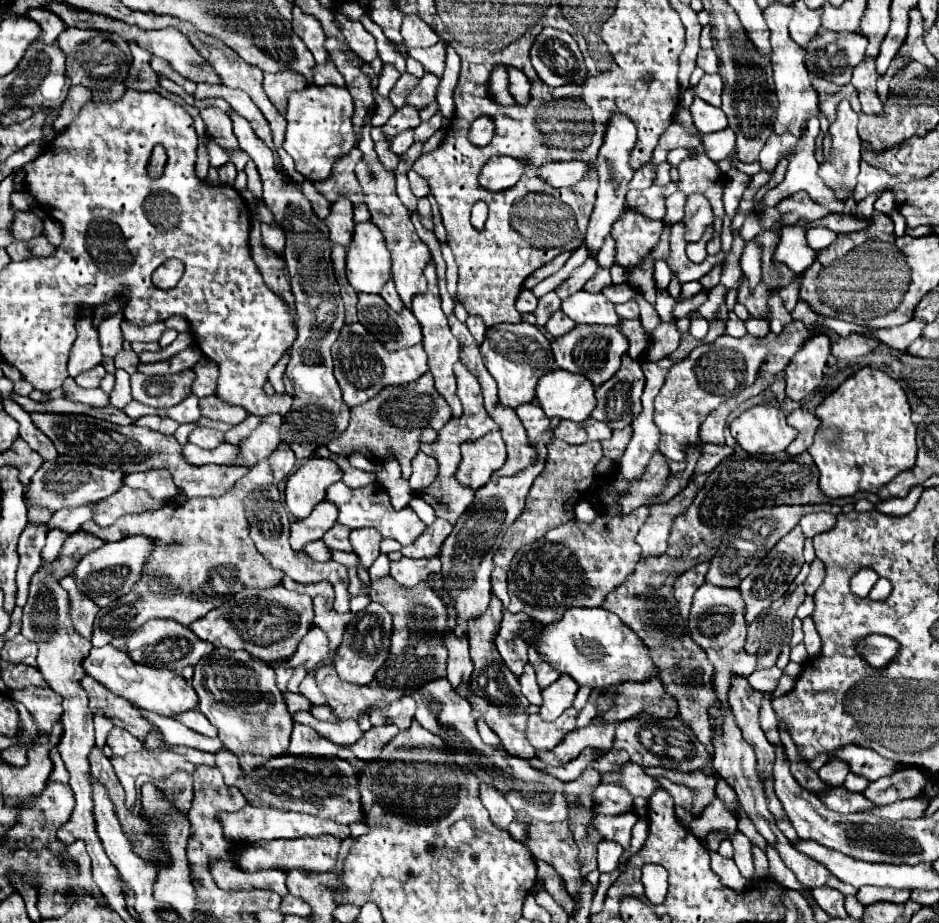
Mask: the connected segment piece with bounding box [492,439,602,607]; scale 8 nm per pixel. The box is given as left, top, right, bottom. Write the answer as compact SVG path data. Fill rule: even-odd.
M552 439L548 445L548 459L542 475L532 483L530 495L526 497L526 509L516 519L516 523L510 527L510 531L504 535L504 545L494 555L494 573L492 573L492 595L498 597L504 607L508 603L506 593L506 573L512 557L522 545L534 543L538 537L546 535L550 529L574 519L574 503L582 497L582 493L594 483L594 465L602 459L602 447L598 441L582 443L582 445L570 445L562 443L558 439Z

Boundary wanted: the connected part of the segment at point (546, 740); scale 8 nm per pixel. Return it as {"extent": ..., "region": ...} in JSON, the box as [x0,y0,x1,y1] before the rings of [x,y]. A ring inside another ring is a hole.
{"extent":[526,707,578,751],"region":[[[574,707],[564,711],[552,723],[546,723],[540,715],[530,715],[526,725],[526,737],[532,743],[532,747],[538,751],[554,749],[562,741],[562,737],[576,727],[576,719],[578,719],[578,711]]]}

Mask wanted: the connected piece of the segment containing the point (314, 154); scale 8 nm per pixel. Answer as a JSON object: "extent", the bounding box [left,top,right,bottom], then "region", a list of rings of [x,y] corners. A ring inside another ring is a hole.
{"extent":[284,85,356,181],"region":[[[310,85],[300,93],[288,95],[286,113],[286,141],[284,149],[292,155],[296,169],[310,181],[322,181],[330,177],[332,165],[356,147],[356,133],[352,127],[352,97],[346,87],[318,87]]]}

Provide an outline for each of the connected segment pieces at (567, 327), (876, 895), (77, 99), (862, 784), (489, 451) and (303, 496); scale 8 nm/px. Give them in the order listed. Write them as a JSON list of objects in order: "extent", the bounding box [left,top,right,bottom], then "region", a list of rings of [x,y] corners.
[{"extent":[546,311,576,337],"region":[[[556,311],[554,315],[552,315],[552,319],[546,323],[546,329],[554,335],[554,337],[562,337],[562,335],[566,335],[568,331],[572,331],[576,327],[576,323],[570,319],[570,317],[566,317],[562,311]]]},{"extent":[856,887,902,903],"region":[[[862,887],[862,889],[858,889],[856,899],[858,899],[858,903],[860,903],[860,901],[868,901],[868,903],[894,901],[894,903],[900,903],[900,901],[902,901],[902,891],[884,889],[884,887]]]},{"extent":[53,85,92,133],"region":[[[82,85],[71,86],[60,111],[60,115],[53,123],[53,129],[55,132],[61,133],[64,131],[78,115],[82,106],[91,99],[92,93],[88,88]]]},{"extent":[844,773,868,793],"region":[[[848,773],[846,781],[844,781],[844,787],[846,787],[848,791],[852,791],[852,793],[862,793],[862,791],[868,787],[868,781],[866,781],[864,777],[858,777],[858,775]]]},{"extent":[456,431,506,489],"region":[[[492,431],[476,441],[462,443],[462,461],[456,469],[456,479],[472,489],[480,489],[490,481],[492,471],[506,461],[506,445],[500,431]]]},{"extent":[284,457,342,519],"region":[[[310,457],[286,481],[284,503],[296,519],[304,519],[310,511],[326,499],[328,485],[342,479],[342,471],[330,459]]]}]

